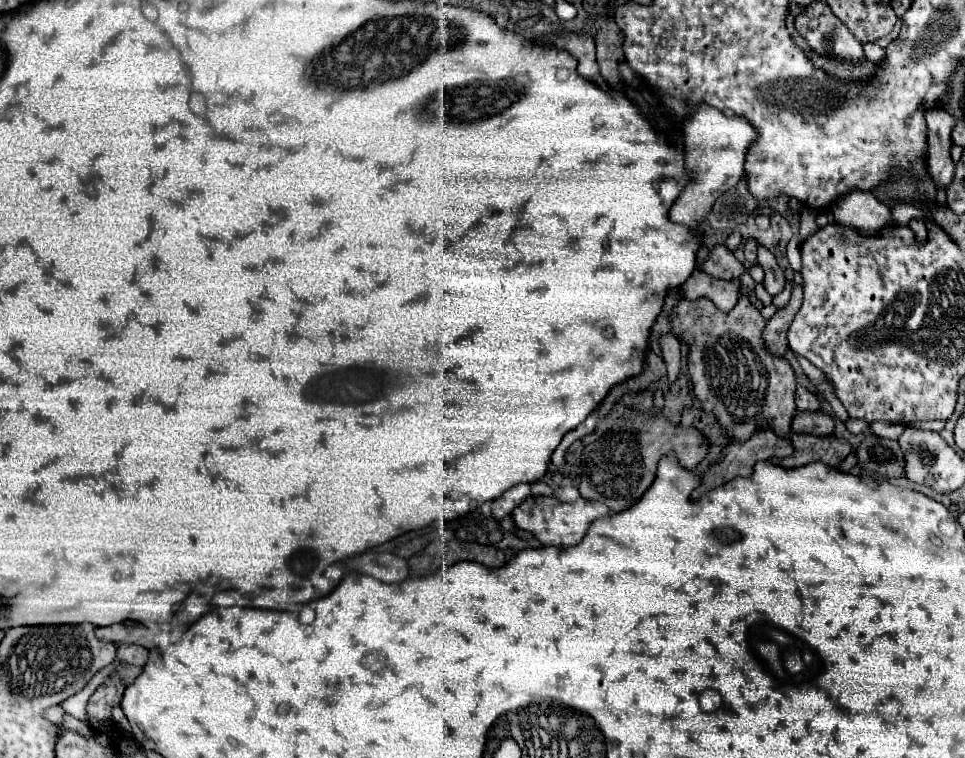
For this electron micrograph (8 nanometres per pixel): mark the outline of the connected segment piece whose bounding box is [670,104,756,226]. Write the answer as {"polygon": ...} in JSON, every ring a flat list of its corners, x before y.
{"polygon":[[706,104,696,106,696,112,692,108,692,114,684,120,684,150,686,150,686,168,692,170,694,182,688,184,684,188,684,192,678,196,678,200,674,202,674,206,670,210,670,218,674,222,690,224,690,226,704,224,712,204,716,202,716,198,722,192,734,188,742,180,742,176,744,176,744,160,748,156,748,148,752,148,754,142,756,142,756,128,752,128,752,124,748,124,748,120,736,116,733,118,726,117,718,108,706,106]]}

